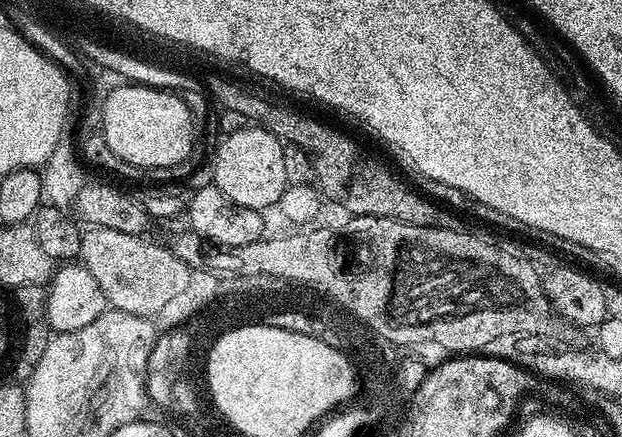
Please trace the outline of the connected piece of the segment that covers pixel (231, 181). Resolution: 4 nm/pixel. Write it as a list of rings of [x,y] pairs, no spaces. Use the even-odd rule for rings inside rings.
[[[249,126],[221,137],[214,152],[214,176],[212,183],[236,206],[248,206],[259,210],[272,209],[287,190],[284,170],[283,141],[273,136],[267,128]]]

